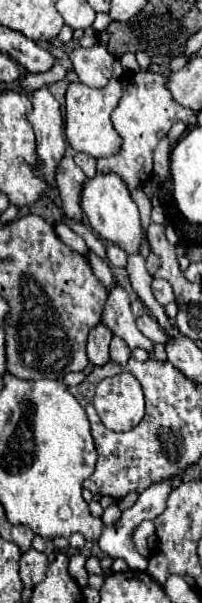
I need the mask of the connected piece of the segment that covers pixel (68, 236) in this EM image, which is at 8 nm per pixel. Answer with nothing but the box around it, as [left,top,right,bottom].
[54,223,88,255]

